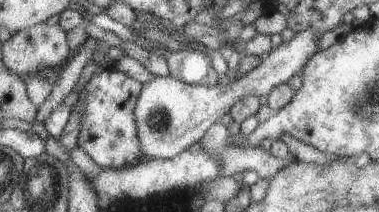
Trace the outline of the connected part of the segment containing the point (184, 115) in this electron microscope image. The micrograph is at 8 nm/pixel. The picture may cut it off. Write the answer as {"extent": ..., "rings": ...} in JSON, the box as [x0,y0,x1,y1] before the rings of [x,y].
{"extent":[134,30,318,158],"rings":[[[313,30],[296,32],[290,41],[271,49],[259,65],[225,84],[187,84],[170,75],[154,76],[149,82],[143,83],[134,109],[141,158],[171,158],[186,150],[192,143],[198,142],[208,131],[208,127],[212,127],[214,121],[228,113],[228,109],[237,101],[248,96],[268,95],[271,89],[287,82],[294,73],[298,74],[317,51],[317,42],[318,38],[313,35]]]}

